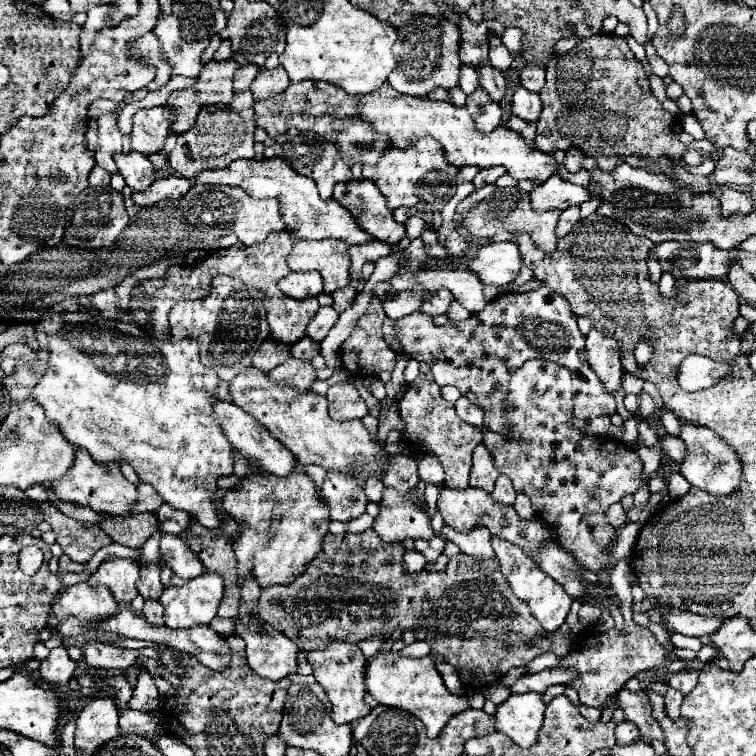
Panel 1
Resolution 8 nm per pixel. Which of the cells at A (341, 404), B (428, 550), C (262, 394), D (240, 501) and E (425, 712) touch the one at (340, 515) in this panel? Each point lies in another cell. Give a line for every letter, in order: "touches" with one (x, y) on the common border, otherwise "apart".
A: apart
B: apart
C: touches (340, 472)
D: touches (326, 503)
E: apart

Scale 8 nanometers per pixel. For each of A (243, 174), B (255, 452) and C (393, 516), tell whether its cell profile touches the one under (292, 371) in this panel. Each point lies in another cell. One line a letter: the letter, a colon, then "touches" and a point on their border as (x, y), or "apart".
A: apart
B: apart
C: apart

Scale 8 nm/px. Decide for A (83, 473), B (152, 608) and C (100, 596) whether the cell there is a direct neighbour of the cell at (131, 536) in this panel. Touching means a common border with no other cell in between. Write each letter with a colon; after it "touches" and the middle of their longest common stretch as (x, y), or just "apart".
A: touches (120, 515)
B: apart
C: apart

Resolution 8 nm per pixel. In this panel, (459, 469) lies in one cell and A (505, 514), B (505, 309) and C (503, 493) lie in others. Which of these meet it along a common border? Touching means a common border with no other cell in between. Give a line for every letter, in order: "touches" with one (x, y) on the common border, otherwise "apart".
A: touches (455, 490)
B: touches (434, 379)
C: apart

